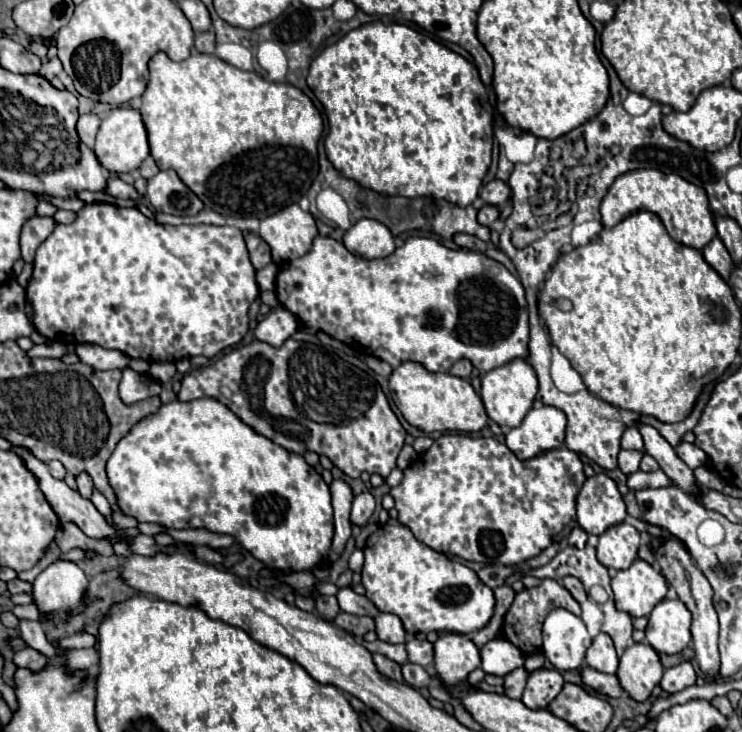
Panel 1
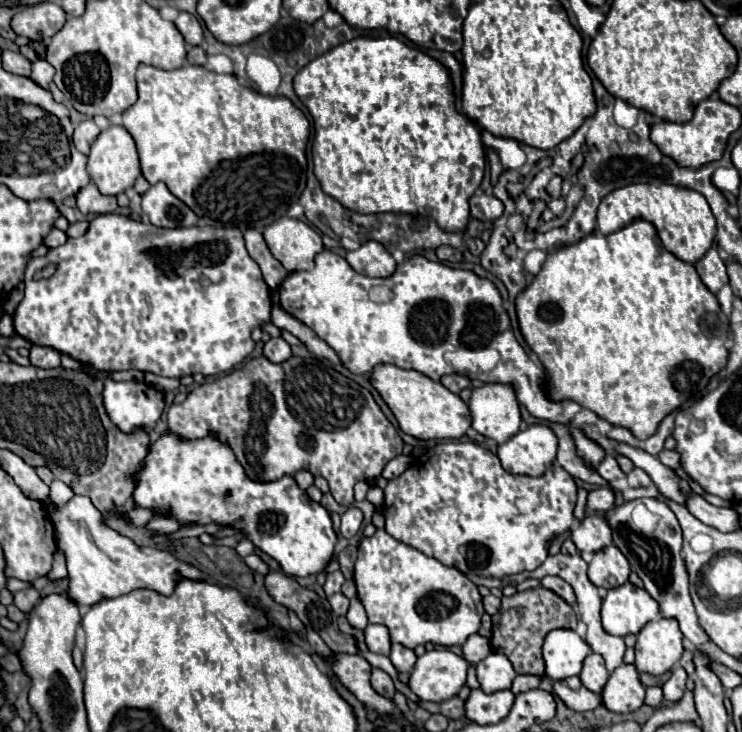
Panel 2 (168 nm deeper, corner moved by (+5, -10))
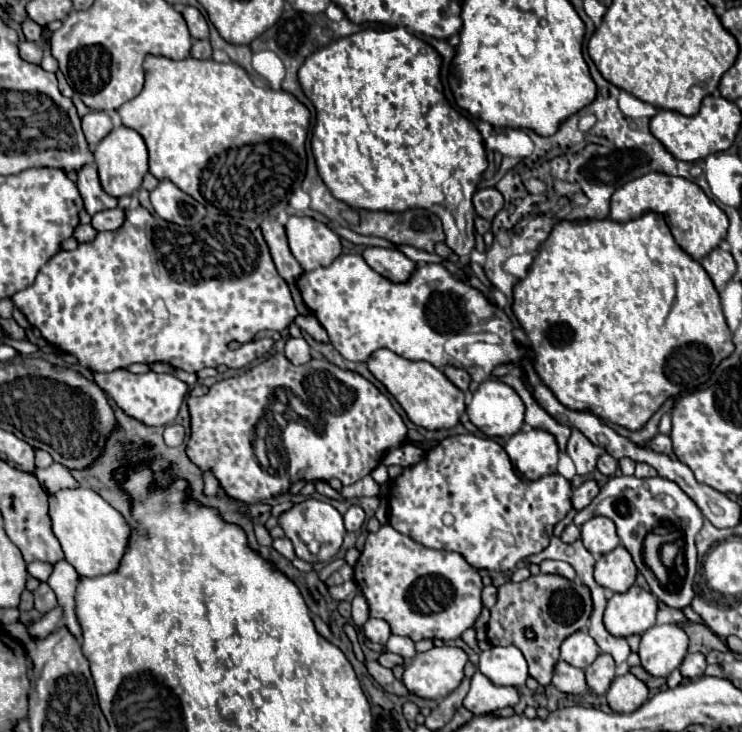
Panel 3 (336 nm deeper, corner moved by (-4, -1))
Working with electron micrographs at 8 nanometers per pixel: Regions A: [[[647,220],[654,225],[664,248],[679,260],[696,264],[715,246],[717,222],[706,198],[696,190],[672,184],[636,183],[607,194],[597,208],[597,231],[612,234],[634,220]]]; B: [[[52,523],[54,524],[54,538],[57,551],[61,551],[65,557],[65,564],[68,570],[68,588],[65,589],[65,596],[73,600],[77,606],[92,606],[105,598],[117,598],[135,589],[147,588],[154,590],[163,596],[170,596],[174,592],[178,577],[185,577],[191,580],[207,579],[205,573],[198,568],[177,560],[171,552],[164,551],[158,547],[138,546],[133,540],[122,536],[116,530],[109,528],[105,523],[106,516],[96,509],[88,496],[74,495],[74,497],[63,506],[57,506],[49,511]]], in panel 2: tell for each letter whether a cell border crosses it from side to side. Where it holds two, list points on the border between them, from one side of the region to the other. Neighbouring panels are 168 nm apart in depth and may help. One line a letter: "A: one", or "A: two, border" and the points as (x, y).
A: one
B: one

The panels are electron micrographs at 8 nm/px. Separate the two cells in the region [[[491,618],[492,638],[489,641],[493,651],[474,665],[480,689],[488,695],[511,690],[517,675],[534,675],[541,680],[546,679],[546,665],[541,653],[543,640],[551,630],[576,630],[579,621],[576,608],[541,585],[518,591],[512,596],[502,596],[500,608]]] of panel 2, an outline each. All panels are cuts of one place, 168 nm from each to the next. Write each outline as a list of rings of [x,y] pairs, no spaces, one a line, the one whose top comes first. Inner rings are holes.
[[[541,585],[512,596],[502,596],[500,608],[491,618],[492,638],[489,641],[492,650],[506,656],[517,675],[534,675],[541,680],[547,677],[541,653],[546,635],[556,629],[576,630],[579,621],[576,608]]]
[[[492,651],[489,656],[474,666],[480,689],[484,694],[511,690],[513,680],[517,678],[513,664],[502,653]]]

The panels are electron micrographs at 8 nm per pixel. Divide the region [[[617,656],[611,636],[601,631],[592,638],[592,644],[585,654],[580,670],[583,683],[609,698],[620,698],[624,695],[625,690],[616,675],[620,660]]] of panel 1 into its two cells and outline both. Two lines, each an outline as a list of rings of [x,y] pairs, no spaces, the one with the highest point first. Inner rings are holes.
[[[601,631],[592,638],[592,644],[585,654],[584,664],[599,672],[616,674],[620,660],[617,656],[611,636]]]
[[[583,664],[580,674],[583,683],[599,694],[609,698],[620,698],[625,693],[616,674],[599,672],[586,664]]]

